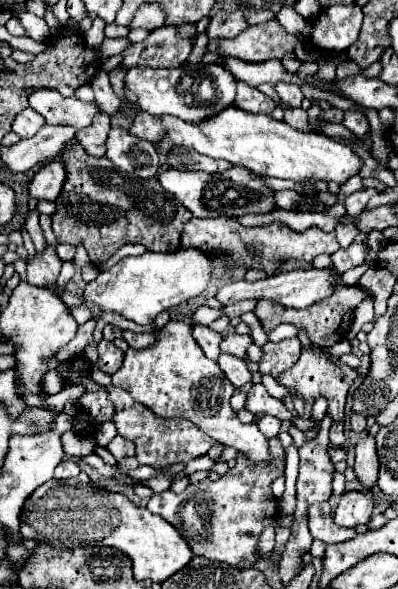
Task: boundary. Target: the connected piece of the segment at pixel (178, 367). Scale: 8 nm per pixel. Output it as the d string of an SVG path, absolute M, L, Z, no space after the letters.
M169 321L157 341L147 349L127 349L123 365L111 375L113 385L125 389L135 401L149 407L157 417L171 419L181 417L195 423L203 433L225 447L233 447L253 463L269 465L273 461L269 451L269 439L257 429L257 425L245 425L237 419L229 405L233 389L225 373L201 351L193 337L183 341L183 333L191 333L191 325L185 321Z

